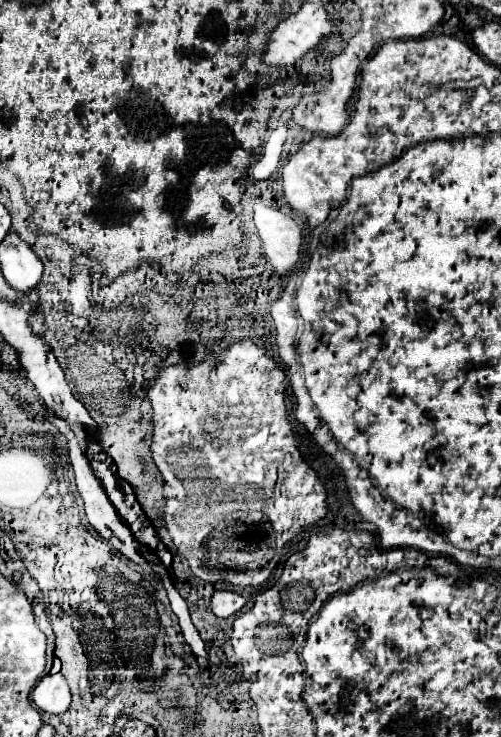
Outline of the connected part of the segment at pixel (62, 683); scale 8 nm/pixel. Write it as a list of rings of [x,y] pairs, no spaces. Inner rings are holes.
[[[61,673],[45,675],[41,683],[33,689],[33,703],[37,705],[39,711],[51,715],[63,715],[71,703],[71,693],[65,677]]]

